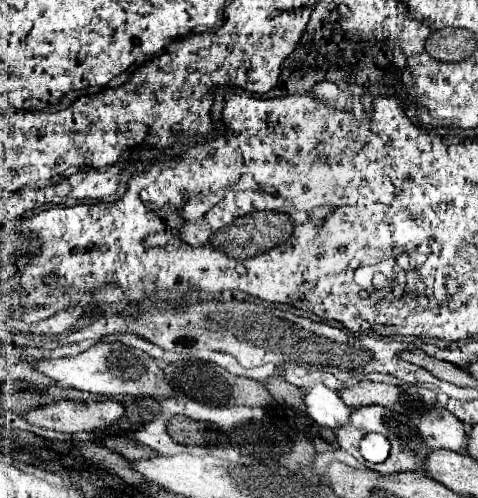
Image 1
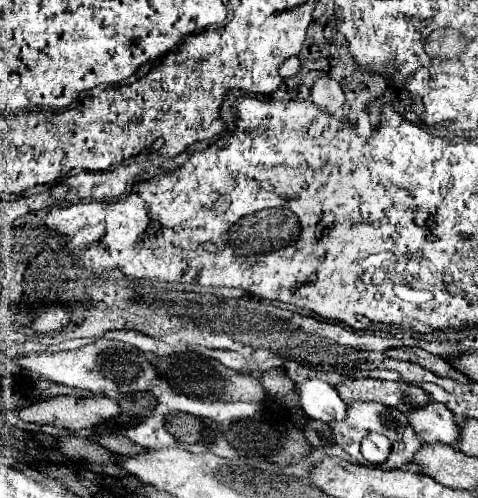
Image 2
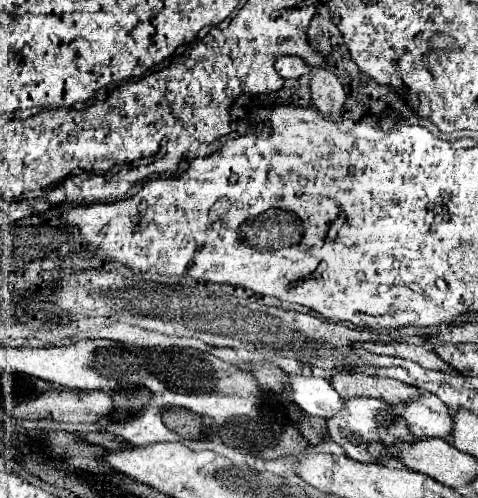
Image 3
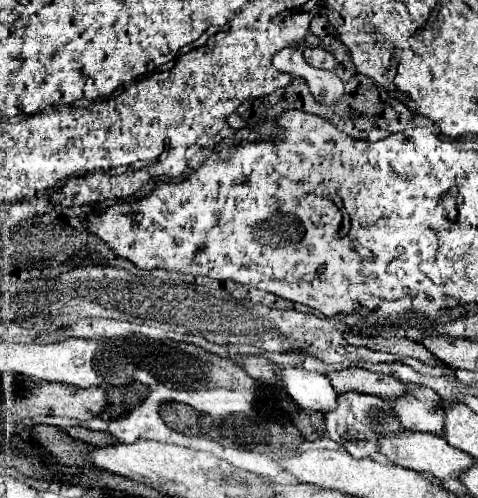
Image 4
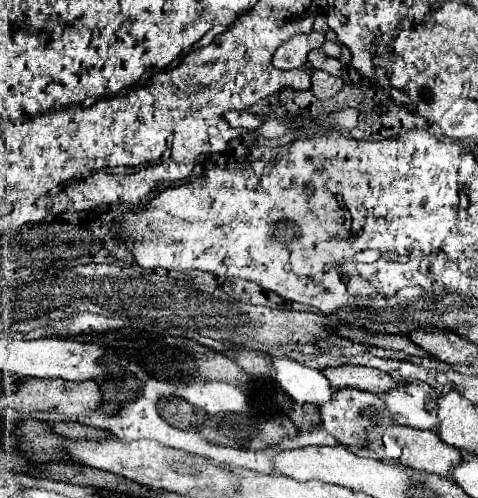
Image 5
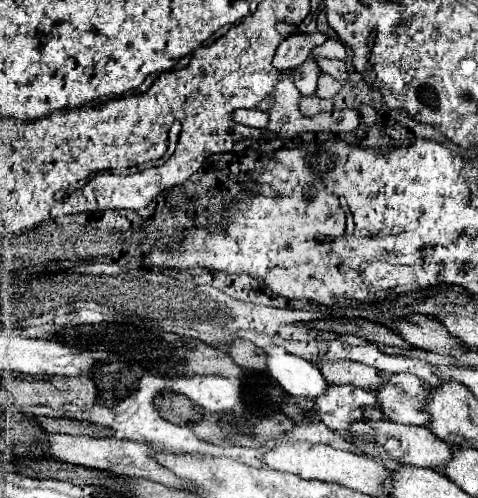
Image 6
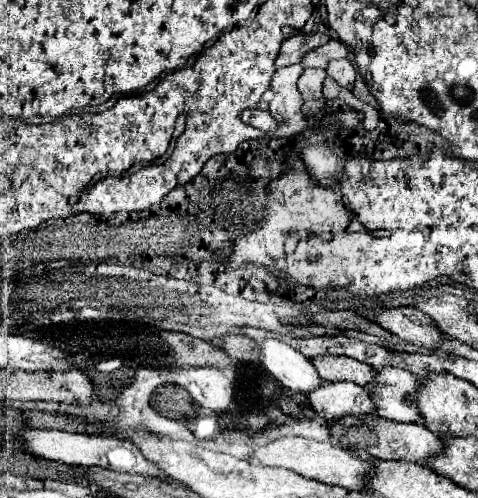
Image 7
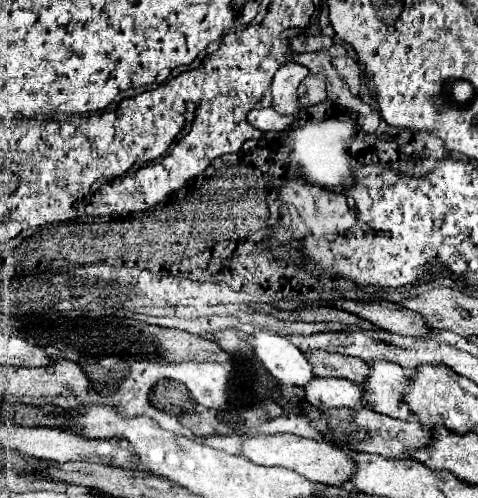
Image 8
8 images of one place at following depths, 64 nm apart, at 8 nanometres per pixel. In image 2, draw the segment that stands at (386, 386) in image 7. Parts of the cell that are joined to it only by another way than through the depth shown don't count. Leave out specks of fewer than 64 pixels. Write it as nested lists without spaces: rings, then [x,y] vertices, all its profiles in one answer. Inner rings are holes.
[[[428,402],[422,408],[416,408],[406,414],[414,432],[422,442],[444,442],[456,444],[460,436],[460,426],[454,420],[454,414],[440,402]]]

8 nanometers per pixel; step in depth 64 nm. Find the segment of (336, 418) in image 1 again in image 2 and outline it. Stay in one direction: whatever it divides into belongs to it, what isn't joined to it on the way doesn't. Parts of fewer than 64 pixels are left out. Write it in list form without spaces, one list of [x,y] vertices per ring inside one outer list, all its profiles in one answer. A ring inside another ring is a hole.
[[[312,378],[298,384],[296,390],[298,390],[300,406],[310,418],[316,418],[328,424],[344,418],[346,404],[340,400],[336,388],[330,386],[328,382]]]

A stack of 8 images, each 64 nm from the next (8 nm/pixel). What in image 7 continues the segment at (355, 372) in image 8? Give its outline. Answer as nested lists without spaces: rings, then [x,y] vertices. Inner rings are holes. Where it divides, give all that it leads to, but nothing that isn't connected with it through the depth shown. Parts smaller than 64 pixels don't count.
[[[316,356],[312,360],[322,380],[340,382],[348,380],[358,386],[368,386],[374,380],[374,368],[346,356]]]

